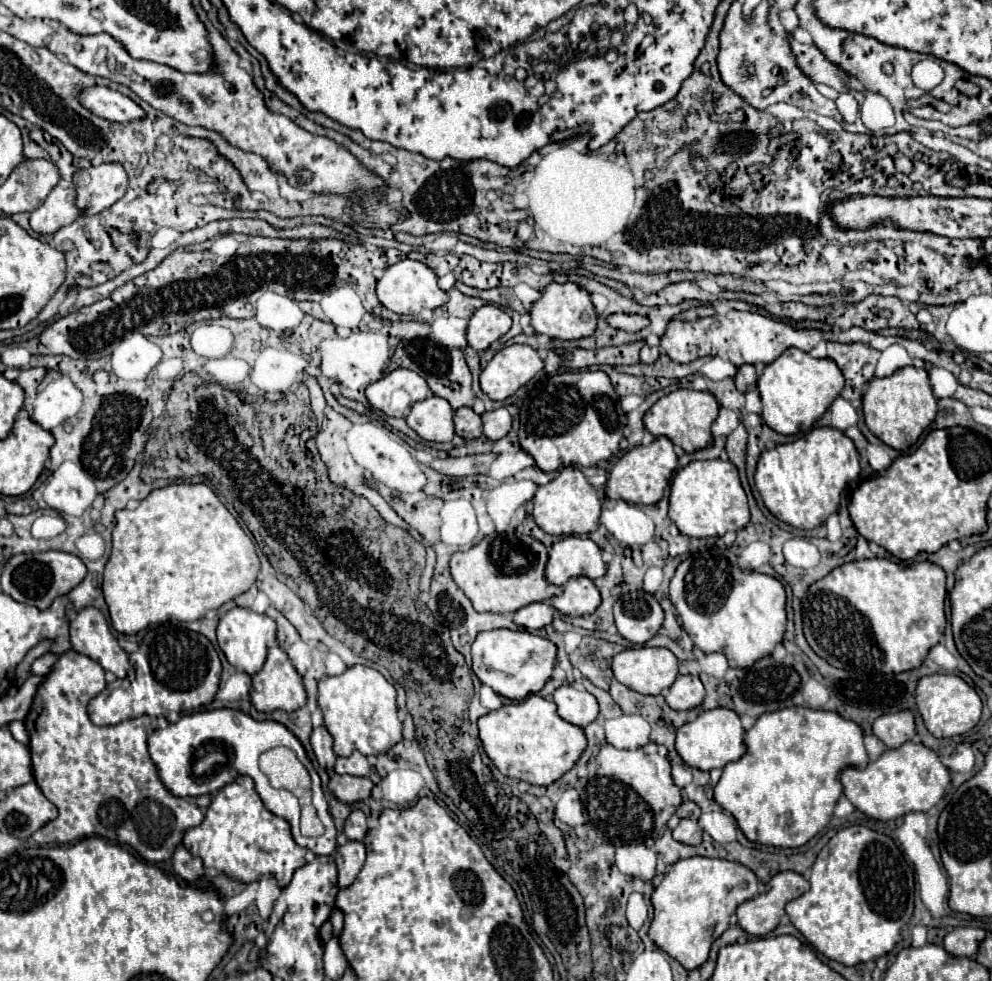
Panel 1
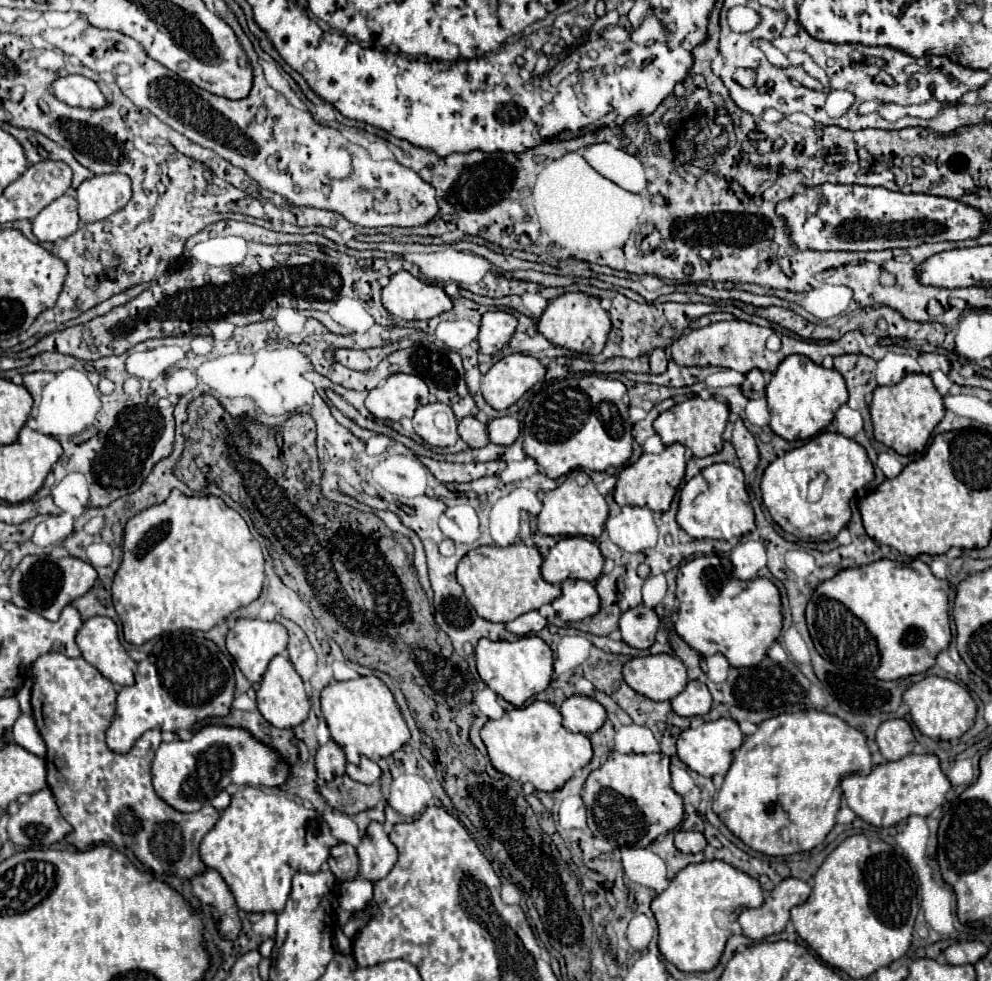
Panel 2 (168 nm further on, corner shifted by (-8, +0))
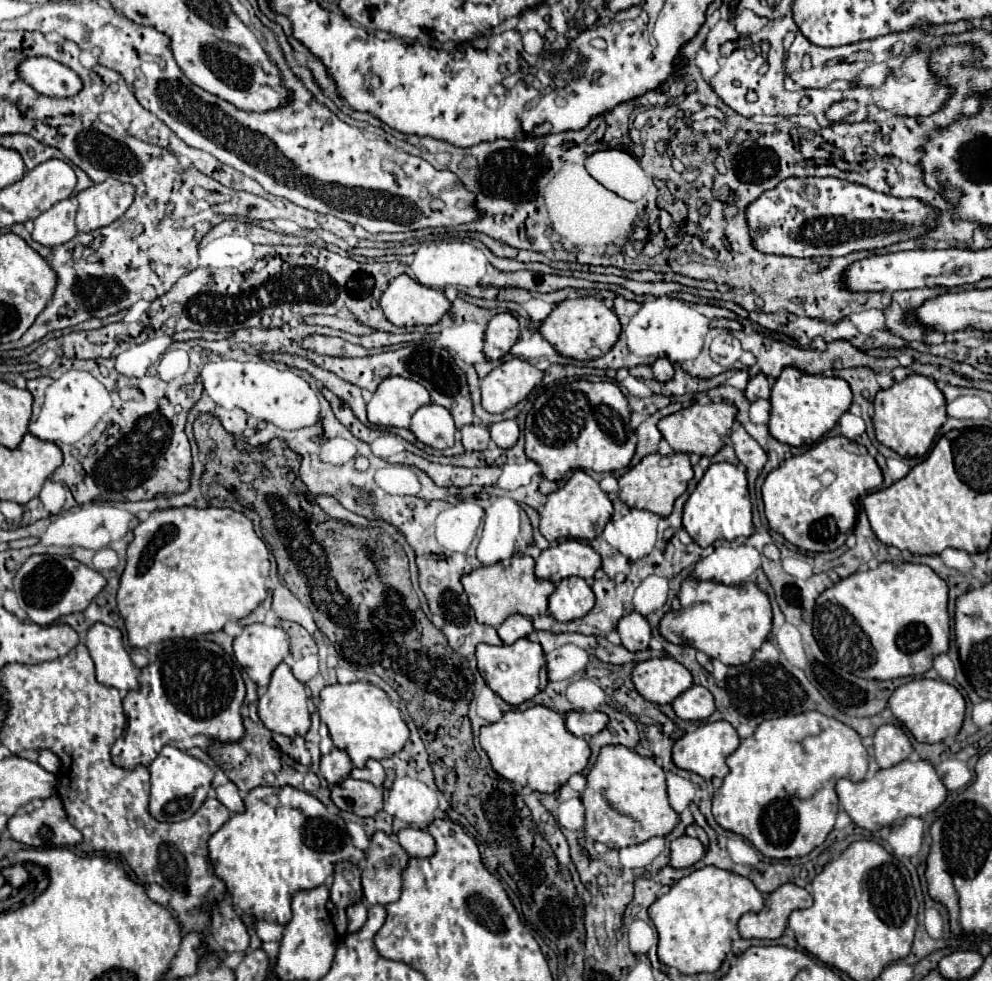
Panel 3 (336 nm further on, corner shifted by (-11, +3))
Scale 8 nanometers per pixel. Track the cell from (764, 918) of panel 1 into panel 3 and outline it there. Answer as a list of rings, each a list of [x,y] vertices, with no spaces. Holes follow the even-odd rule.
[[[793,883],[775,889],[759,913],[745,913],[739,919],[739,935],[743,939],[777,939],[787,927],[787,917],[795,909],[807,909],[813,897],[807,889]]]

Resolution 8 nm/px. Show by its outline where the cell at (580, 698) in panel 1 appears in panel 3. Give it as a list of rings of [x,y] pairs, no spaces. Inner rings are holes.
[[[571,711],[565,723],[567,723],[569,733],[573,733],[575,737],[593,737],[599,731],[603,731],[603,727],[607,725],[607,715],[601,711],[595,711],[595,713]]]

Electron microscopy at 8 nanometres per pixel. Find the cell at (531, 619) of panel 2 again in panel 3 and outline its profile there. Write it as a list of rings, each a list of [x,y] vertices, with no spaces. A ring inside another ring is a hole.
[[[511,615],[497,627],[497,635],[505,645],[515,643],[519,637],[527,637],[531,631],[533,631],[533,623],[529,617],[523,615]]]

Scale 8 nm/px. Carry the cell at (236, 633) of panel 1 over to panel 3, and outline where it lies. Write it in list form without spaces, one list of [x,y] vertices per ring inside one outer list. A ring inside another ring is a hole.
[[[255,623],[243,629],[233,641],[233,649],[245,673],[259,687],[267,687],[275,667],[289,655],[289,635],[281,627]]]

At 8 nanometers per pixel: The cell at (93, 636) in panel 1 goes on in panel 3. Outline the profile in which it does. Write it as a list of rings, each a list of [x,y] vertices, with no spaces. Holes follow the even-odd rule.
[[[95,623],[87,633],[87,649],[95,663],[95,675],[101,685],[115,687],[123,693],[139,689],[139,669],[131,663],[119,629]]]

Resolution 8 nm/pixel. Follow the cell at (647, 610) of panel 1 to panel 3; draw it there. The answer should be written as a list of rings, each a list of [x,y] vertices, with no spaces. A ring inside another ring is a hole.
[[[629,613],[623,619],[619,619],[617,633],[621,637],[621,645],[631,653],[645,651],[649,647],[651,627],[649,627],[647,619],[639,613]]]

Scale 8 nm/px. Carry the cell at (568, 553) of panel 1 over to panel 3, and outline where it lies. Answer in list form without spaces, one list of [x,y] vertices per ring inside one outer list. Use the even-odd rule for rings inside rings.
[[[567,539],[555,547],[541,551],[539,559],[535,561],[535,575],[551,583],[559,583],[571,575],[591,581],[593,573],[599,567],[601,557],[593,547],[575,539]]]

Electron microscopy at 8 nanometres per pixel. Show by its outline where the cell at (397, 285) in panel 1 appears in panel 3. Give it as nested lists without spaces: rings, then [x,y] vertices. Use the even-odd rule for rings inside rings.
[[[409,275],[395,277],[381,295],[385,317],[397,327],[435,325],[449,311],[451,303],[443,291],[425,287]]]

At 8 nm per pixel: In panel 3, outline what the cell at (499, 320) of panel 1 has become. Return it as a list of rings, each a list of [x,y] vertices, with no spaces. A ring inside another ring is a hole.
[[[499,313],[489,321],[485,331],[485,357],[491,361],[503,359],[519,339],[519,323],[511,313]]]

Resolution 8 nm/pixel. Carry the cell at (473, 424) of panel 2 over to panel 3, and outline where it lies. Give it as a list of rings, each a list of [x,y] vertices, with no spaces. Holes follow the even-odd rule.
[[[467,425],[461,429],[461,435],[463,435],[463,447],[467,451],[485,451],[491,437],[489,437],[489,429],[485,425]]]

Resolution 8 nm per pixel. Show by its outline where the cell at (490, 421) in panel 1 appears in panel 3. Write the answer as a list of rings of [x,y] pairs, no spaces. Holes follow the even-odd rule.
[[[501,421],[501,423],[493,423],[489,427],[489,433],[491,433],[491,439],[497,447],[503,447],[503,449],[511,449],[517,439],[519,439],[519,427],[515,421]]]

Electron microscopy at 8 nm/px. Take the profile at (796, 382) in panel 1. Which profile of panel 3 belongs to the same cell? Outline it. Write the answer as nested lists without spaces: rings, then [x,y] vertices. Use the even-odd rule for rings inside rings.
[[[785,367],[777,377],[771,391],[771,435],[787,443],[791,447],[805,447],[817,443],[825,433],[829,433],[839,417],[851,405],[851,389],[847,381],[839,377],[823,377],[823,375],[807,375],[795,367]]]

